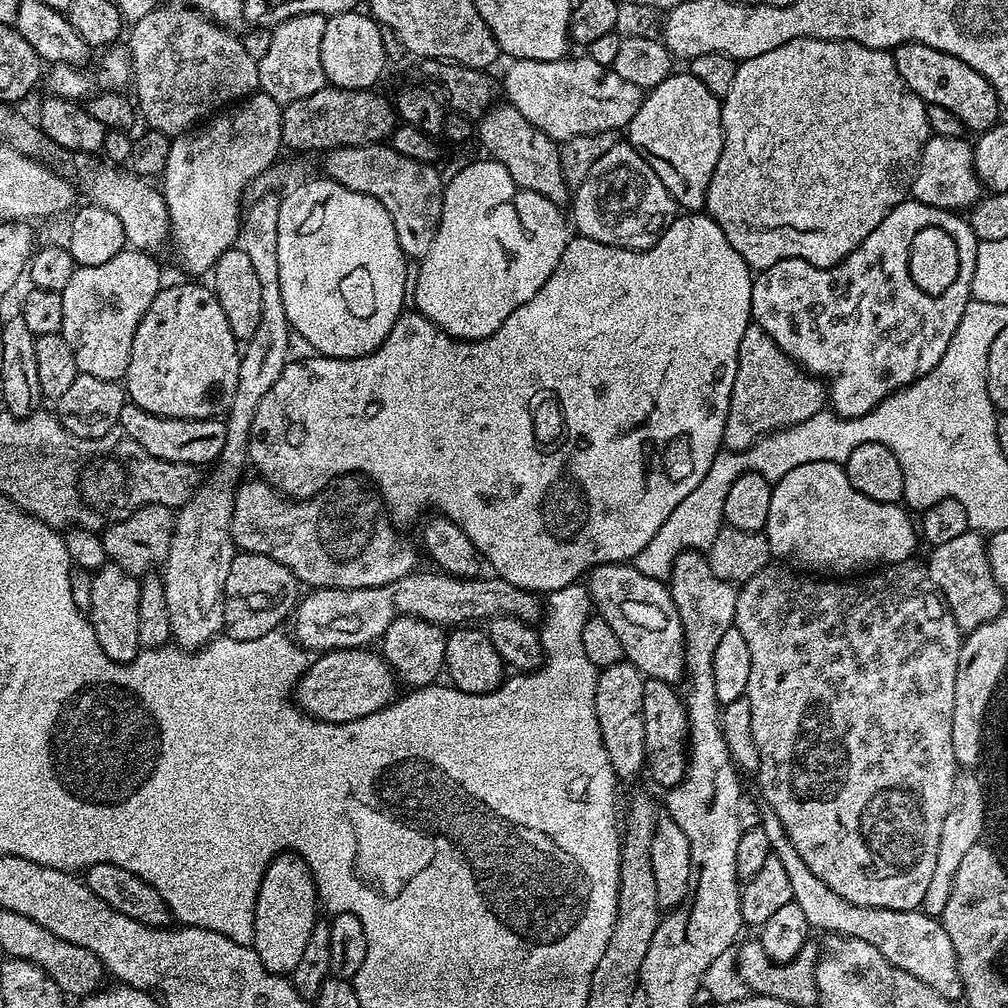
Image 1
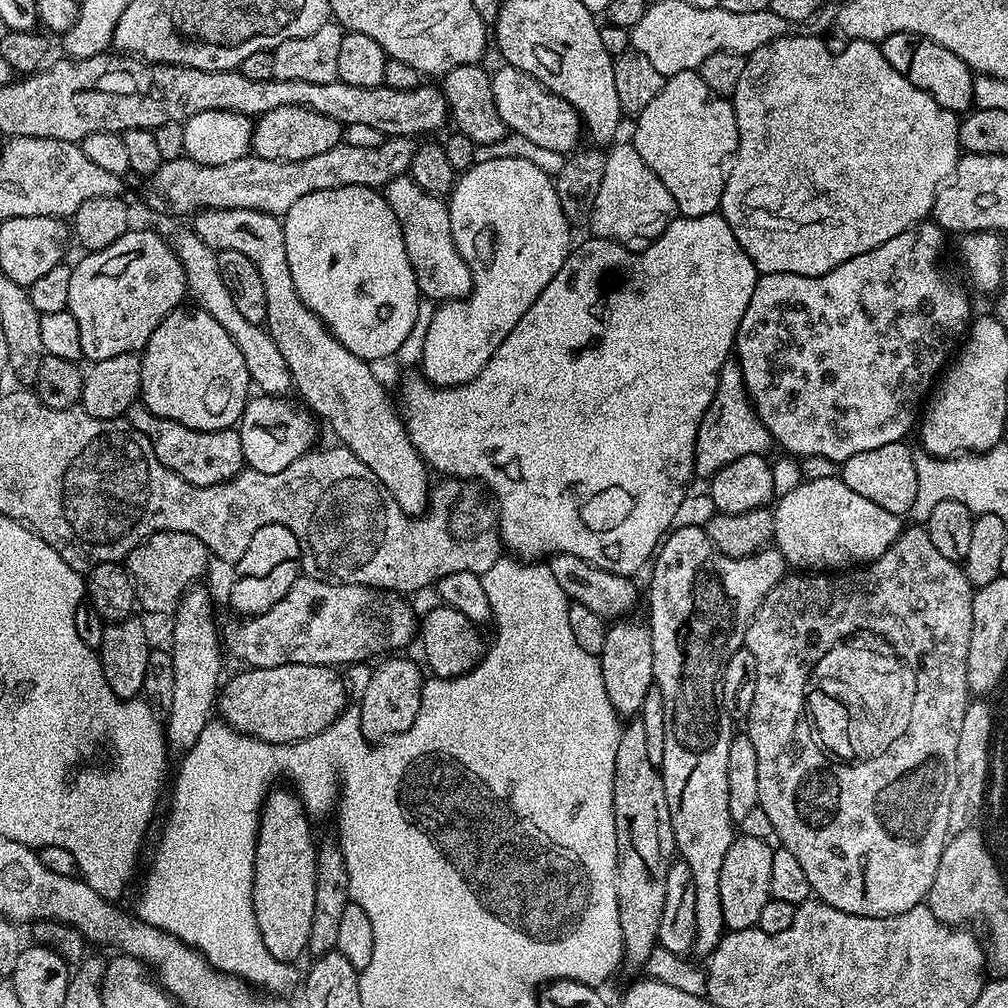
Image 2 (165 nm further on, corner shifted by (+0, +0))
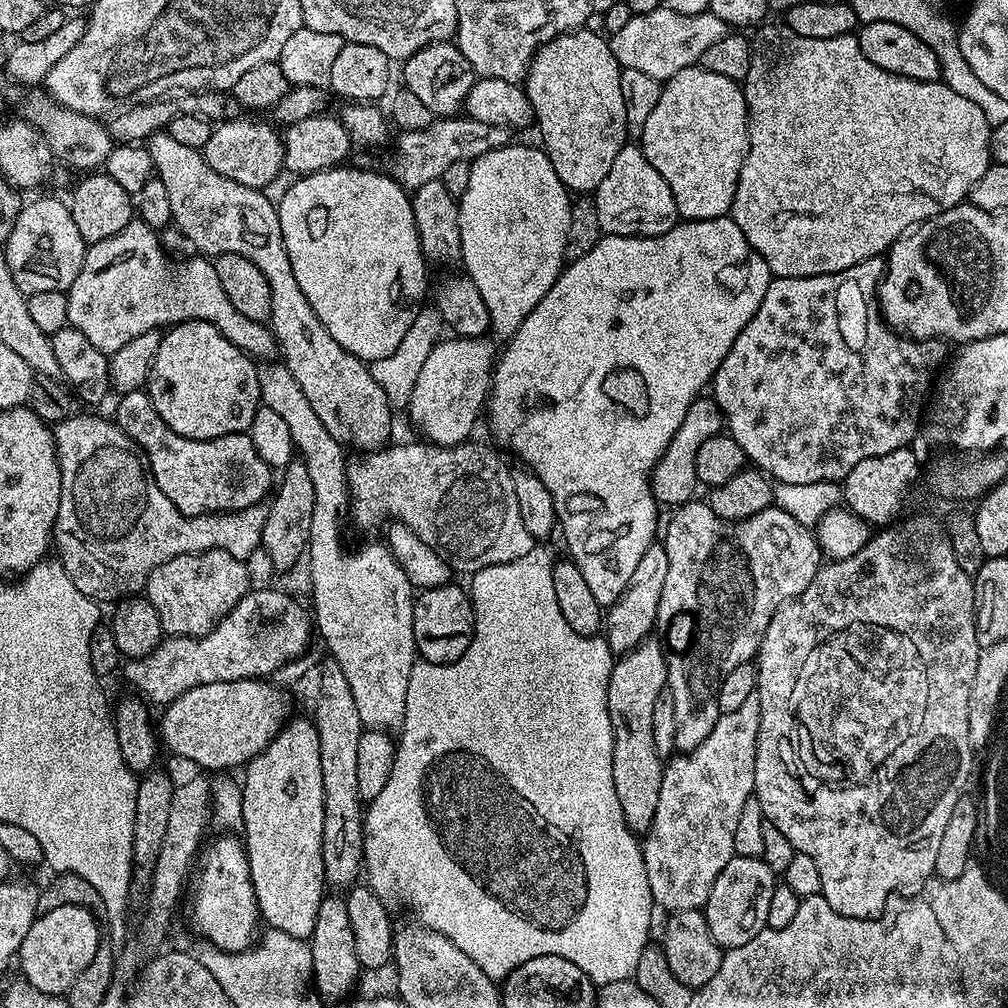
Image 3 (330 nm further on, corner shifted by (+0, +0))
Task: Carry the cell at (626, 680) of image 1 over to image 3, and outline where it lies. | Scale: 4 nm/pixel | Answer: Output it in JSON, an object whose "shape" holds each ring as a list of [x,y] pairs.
{"shape":[[[653,542],[646,554],[642,554],[630,582],[626,582],[626,590],[622,590],[622,594],[613,604],[607,605],[602,635],[608,641],[608,648],[613,654],[633,652],[642,641],[653,635],[658,602],[662,602],[662,586],[666,583],[666,573],[669,570],[670,558],[666,558],[663,543]]]}

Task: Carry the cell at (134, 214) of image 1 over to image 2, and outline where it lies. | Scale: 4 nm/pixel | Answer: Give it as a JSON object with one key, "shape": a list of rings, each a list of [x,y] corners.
{"shape":[[[185,230],[177,238],[176,244],[174,240],[174,251],[184,268],[186,292],[191,303],[206,314],[210,314],[210,318],[214,318],[214,322],[218,322],[218,326],[222,326],[222,330],[230,334],[234,346],[242,350],[242,358],[246,358],[249,381],[255,387],[257,384],[260,387],[257,389],[265,396],[284,396],[288,391],[291,393],[294,385],[290,370],[286,366],[286,358],[282,358],[278,346],[274,346],[274,338],[270,338],[267,330],[261,325],[246,322],[246,318],[242,318],[242,313],[234,307],[234,298],[230,298],[230,290],[226,290],[226,282],[222,282],[214,249],[206,246],[206,242],[202,242],[202,238],[198,238],[196,232]]]}

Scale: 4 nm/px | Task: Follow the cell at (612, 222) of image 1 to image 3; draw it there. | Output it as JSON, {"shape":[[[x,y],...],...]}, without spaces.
{"shape":[[[632,142],[618,150],[610,174],[602,178],[602,186],[595,190],[594,203],[600,231],[609,236],[661,236],[678,223],[674,194],[670,194],[666,178],[646,162],[644,151]]]}

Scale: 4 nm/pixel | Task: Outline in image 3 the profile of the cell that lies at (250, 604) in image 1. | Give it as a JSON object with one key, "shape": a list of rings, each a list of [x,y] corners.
{"shape":[[[294,458],[288,467],[283,469],[278,487],[271,497],[272,504],[267,505],[268,517],[260,535],[262,552],[268,555],[268,560],[276,568],[292,568],[296,563],[301,563],[308,546],[310,534],[310,518],[314,518],[314,482],[310,478],[310,470],[306,468],[300,458]]]}

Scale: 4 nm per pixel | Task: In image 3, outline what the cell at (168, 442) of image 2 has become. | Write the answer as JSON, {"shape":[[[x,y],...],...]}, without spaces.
{"shape":[[[147,391],[126,392],[119,399],[114,423],[139,446],[154,482],[158,482],[158,490],[182,514],[207,516],[210,512],[237,512],[261,503],[263,496],[269,495],[274,484],[273,469],[258,458],[258,450],[254,450],[254,442],[247,434],[235,432],[213,440],[186,438],[162,422],[162,414],[154,410]]]}

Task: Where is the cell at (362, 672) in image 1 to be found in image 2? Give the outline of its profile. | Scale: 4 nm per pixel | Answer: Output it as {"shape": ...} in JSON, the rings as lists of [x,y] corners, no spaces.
{"shape":[[[287,664],[273,668],[245,667],[218,693],[223,723],[267,744],[293,744],[326,730],[345,711],[348,692],[335,667],[327,664]]]}

